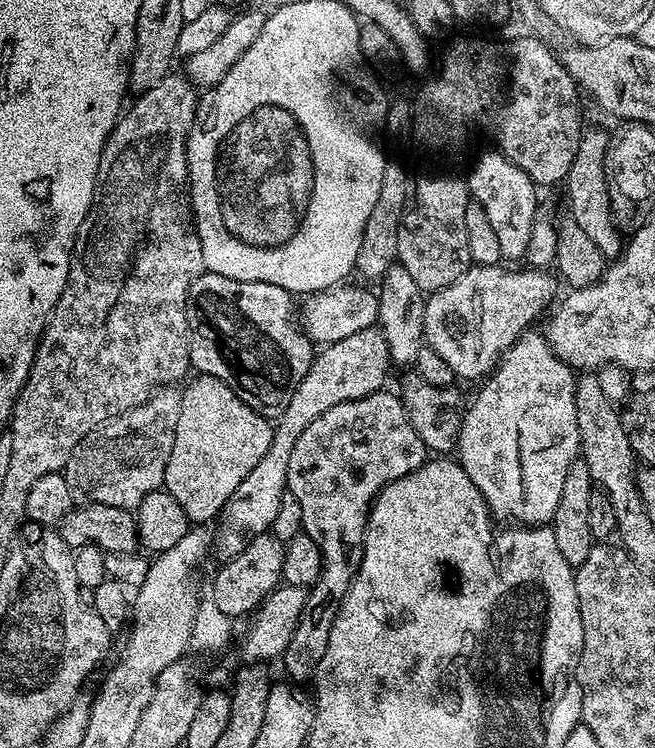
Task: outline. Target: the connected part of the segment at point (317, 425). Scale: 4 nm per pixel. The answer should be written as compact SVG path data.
M381 390L374 394L366 394L366 398L358 398L350 402L342 402L338 406L330 406L302 434L298 434L298 442L294 442L294 450L290 450L290 466L288 467L288 492L298 502L302 510L302 531L318 546L322 566L318 578L307 589L308 597L304 603L298 624L294 627L293 637L286 646L282 663L288 671L287 679L292 682L311 681L316 675L316 667L326 654L326 642L330 638L330 628L334 626L334 618L358 574L358 566L364 553L364 535L368 525L368 512L372 501L390 482L418 470L429 459L428 448L418 438L418 430L410 424L404 402L395 391Z

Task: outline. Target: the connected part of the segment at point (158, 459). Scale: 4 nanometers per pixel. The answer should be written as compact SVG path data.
M161 386L152 393L145 404L134 406L122 415L115 416L96 425L91 434L70 454L66 466L62 469L64 477L73 493L80 492L85 501L106 506L118 506L135 510L146 498L146 494L157 491L164 483L166 462L170 462L170 450L174 450L174 430L178 430L178 410L180 409L181 389L176 386Z

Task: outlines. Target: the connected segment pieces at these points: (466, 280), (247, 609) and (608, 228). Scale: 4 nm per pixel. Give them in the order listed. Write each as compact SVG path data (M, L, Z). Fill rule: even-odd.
M477 264L468 268L466 274L462 274L462 278L457 278L454 282L450 282L450 286L431 293L425 299L424 338L427 347L437 351L461 381L476 379L479 381L481 378L487 377L508 349L525 332L529 331L532 323L540 315L543 317L549 311L550 305L557 299L556 282L558 283L558 280L551 271L525 267L524 272L515 272L512 268L515 267L500 264L494 266Z
M267 531L250 540L237 556L223 561L224 568L217 570L210 591L210 597L223 614L231 618L244 615L247 617L259 608L275 588L280 587L284 574L285 547L285 541Z
M590 127L583 133L577 153L574 156L574 162L570 165L568 177L566 179L566 186L568 186L568 208L570 217L578 225L582 226L583 232L587 233L587 237L598 246L598 250L606 258L615 258L620 255L622 251L622 233L616 227L616 221L612 218L612 201L614 199L608 192L608 171L604 168L606 166L606 154L608 153L608 138L609 133L603 132L600 128Z

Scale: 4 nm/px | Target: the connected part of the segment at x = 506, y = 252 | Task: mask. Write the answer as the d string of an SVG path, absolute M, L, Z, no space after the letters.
M499 150L491 151L482 153L477 158L472 173L467 173L468 191L471 199L479 202L482 210L486 210L486 218L490 218L490 227L502 246L504 260L520 262L526 254L526 246L530 246L530 230L534 230L534 222L538 215L538 185Z

